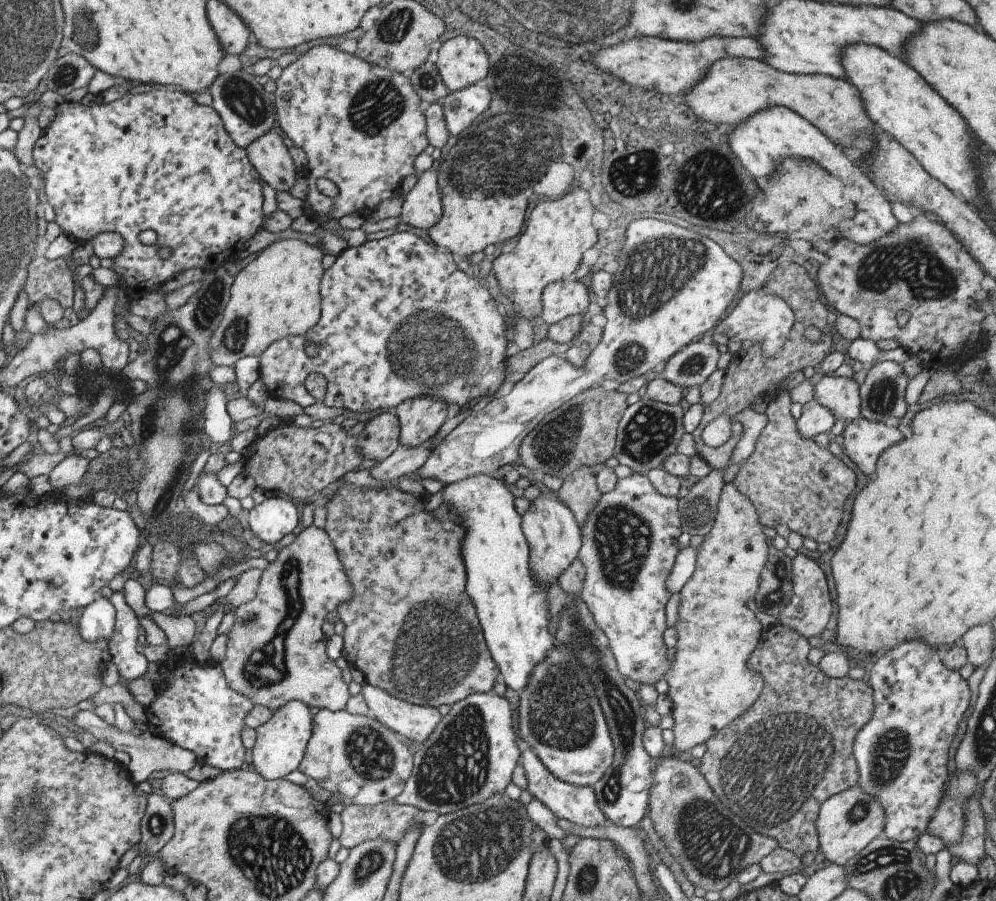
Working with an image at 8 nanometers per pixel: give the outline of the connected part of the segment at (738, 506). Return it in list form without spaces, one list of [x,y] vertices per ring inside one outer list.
[[[732,483],[723,486],[714,519],[712,530],[703,535],[702,544],[696,548],[694,574],[679,592],[678,620],[675,625],[678,632],[676,652],[665,674],[669,688],[667,695],[673,704],[673,744],[678,754],[686,757],[690,757],[692,748],[718,734],[729,722],[748,710],[764,686],[763,676],[747,665],[747,660],[760,642],[762,629],[756,614],[748,607],[748,600],[755,598],[760,573],[768,560],[769,545],[764,536],[764,527],[751,500]]]

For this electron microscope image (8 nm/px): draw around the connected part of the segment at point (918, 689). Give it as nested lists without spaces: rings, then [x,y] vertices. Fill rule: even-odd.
[[[906,641],[886,651],[884,654],[878,655],[878,662],[872,667],[869,679],[869,685],[873,690],[873,713],[870,720],[857,732],[851,750],[858,765],[859,779],[857,780],[857,786],[860,787],[866,795],[873,797],[883,808],[885,814],[883,826],[884,836],[887,839],[896,840],[896,842],[908,842],[908,840],[914,840],[914,838],[918,838],[925,832],[927,822],[938,806],[943,786],[945,785],[945,780],[948,775],[948,767],[946,766],[949,758],[948,750],[950,750],[950,744],[954,742],[954,736],[958,734],[958,724],[960,724],[960,720],[965,718],[970,710],[970,688],[968,687],[968,683],[962,680],[959,673],[945,668],[942,659],[939,658],[938,650],[929,647],[922,641]]]

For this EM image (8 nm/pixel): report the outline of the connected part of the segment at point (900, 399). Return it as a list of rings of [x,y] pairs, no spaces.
[[[884,361],[863,372],[859,388],[862,417],[883,423],[890,418],[901,419],[906,414],[908,406],[904,395],[910,381],[903,365],[896,361]]]

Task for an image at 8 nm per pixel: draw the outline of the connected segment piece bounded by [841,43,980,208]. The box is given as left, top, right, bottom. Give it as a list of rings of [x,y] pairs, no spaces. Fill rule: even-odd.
[[[864,43],[846,45],[841,65],[845,78],[859,90],[860,100],[874,126],[894,137],[921,162],[928,174],[964,198],[970,206],[980,208],[976,206],[980,204],[976,192],[978,178],[970,160],[972,142],[960,114],[906,61],[880,47]]]

